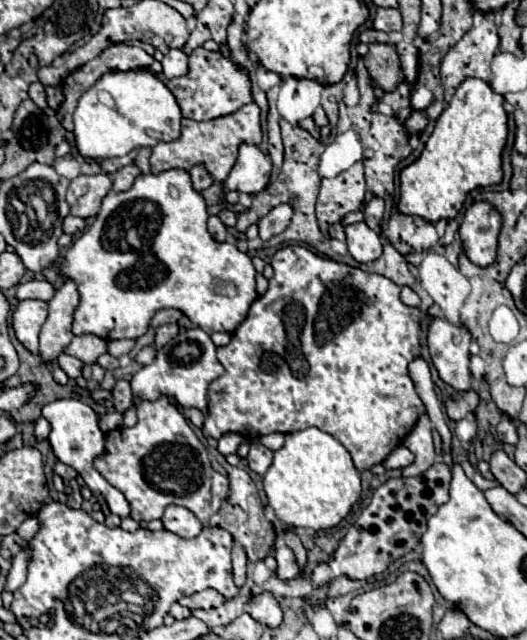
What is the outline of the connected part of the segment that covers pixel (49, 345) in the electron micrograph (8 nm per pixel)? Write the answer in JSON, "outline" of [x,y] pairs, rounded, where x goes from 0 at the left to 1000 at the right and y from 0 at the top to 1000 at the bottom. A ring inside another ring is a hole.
{"outline":[[[125,438],[91,472],[91,500],[76,516],[76,556],[83,566],[102,563],[137,531],[137,500],[152,459],[140,438]]]}

